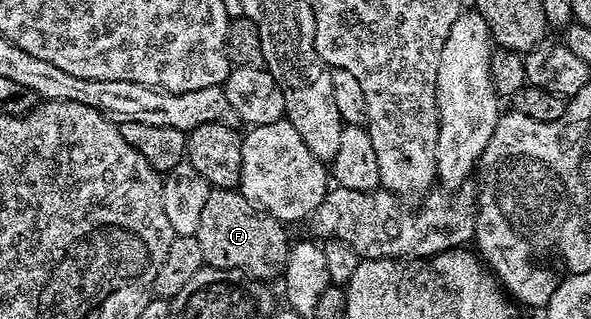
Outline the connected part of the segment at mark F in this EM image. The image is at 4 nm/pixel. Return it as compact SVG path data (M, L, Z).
M210 188L207 203L203 206L203 215L199 215L199 227L196 239L199 247L203 247L205 265L211 269L238 269L254 279L270 279L282 272L289 254L291 237L285 234L286 226L275 220L265 210L250 203L237 189Z

